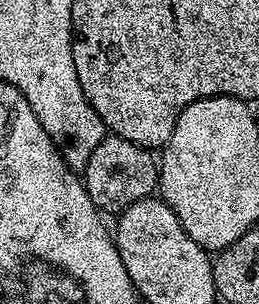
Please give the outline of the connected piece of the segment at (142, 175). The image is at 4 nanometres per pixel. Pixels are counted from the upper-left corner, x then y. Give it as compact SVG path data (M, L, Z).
M109 133L95 145L95 153L91 153L91 161L87 161L83 172L83 182L98 211L120 213L135 201L150 198L158 190L159 163L152 150Z

